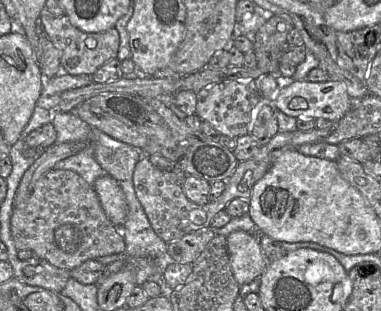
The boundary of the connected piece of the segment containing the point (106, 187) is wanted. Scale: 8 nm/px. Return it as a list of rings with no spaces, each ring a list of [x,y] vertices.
[[[104,174],[96,179],[93,188],[108,219],[121,228],[126,220],[127,204],[118,181],[109,174]]]

